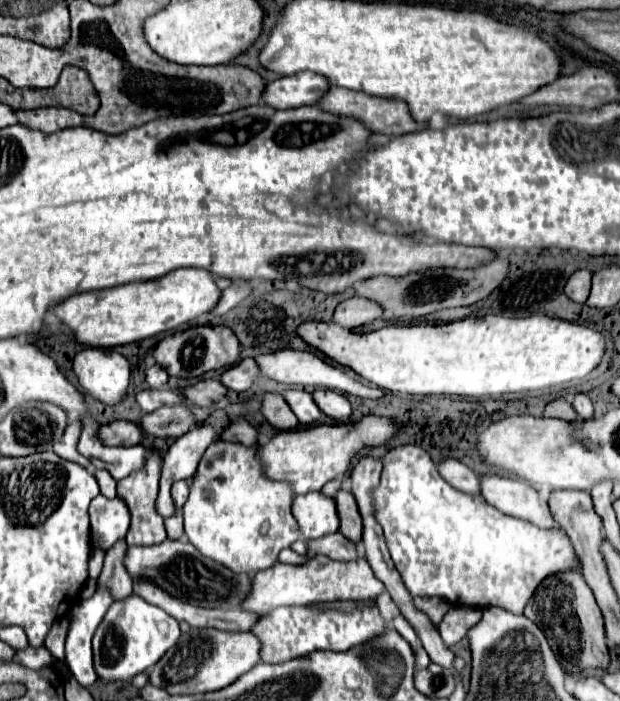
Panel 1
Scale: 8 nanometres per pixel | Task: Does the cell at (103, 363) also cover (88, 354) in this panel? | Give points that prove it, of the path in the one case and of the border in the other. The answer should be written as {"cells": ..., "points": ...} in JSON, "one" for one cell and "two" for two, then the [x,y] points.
{"cells":"one","points":[[96,362]]}

